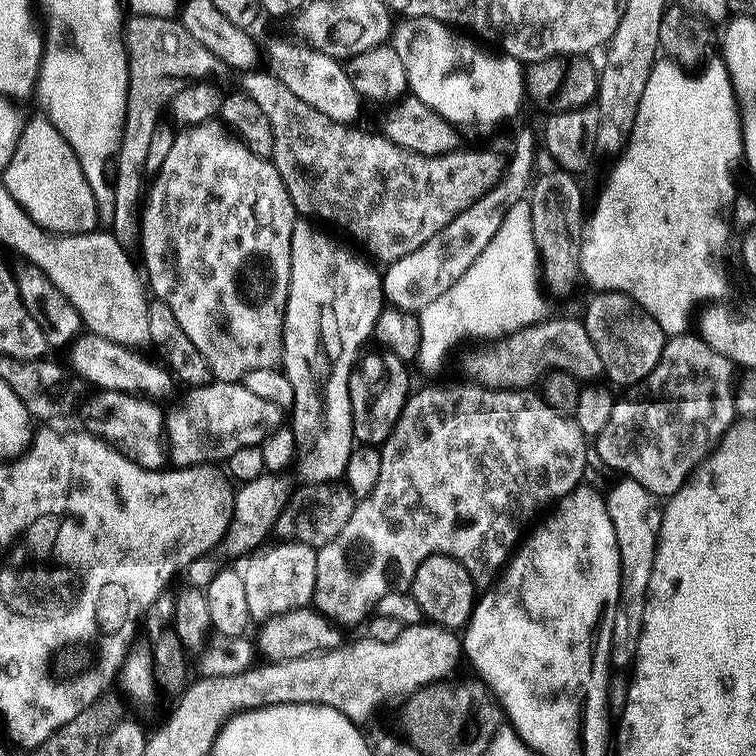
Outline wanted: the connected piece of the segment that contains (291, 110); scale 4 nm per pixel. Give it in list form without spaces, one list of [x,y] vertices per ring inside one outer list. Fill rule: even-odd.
[[[248,70],[241,76],[244,77],[241,78],[239,87],[250,98],[254,98],[254,102],[258,102],[258,106],[262,109],[262,114],[266,114],[266,118],[270,122],[270,130],[274,134],[274,150],[270,159],[276,165],[278,174],[290,194],[290,202],[296,208],[297,213],[304,218],[315,218],[314,216],[317,216],[320,220],[329,220],[330,223],[337,224],[342,231],[349,232],[369,252],[367,255],[373,261],[381,260],[381,265],[390,265],[396,260],[404,258],[411,251],[418,250],[424,242],[429,241],[444,226],[453,222],[455,216],[461,214],[462,210],[466,210],[472,203],[478,202],[480,198],[486,195],[499,182],[501,172],[505,169],[505,161],[502,158],[500,161],[498,153],[479,152],[478,149],[467,148],[467,146],[461,147],[454,152],[442,152],[437,156],[423,156],[414,150],[398,146],[392,140],[386,139],[383,134],[376,133],[375,136],[372,132],[363,132],[362,129],[356,128],[357,126],[339,124],[337,120],[332,120],[326,114],[322,114],[316,110],[314,106],[310,106],[304,102],[302,98],[298,98],[298,94],[293,94],[290,90],[290,86],[286,86],[277,76],[273,76],[267,70]]]

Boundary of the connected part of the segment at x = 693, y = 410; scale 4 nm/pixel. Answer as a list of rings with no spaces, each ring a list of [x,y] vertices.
[[[681,334],[668,338],[665,342],[665,348],[662,350],[657,365],[650,370],[649,374],[642,381],[642,389],[644,388],[644,401],[640,404],[640,437],[637,438],[636,444],[600,444],[595,445],[594,452],[600,455],[600,460],[608,468],[613,468],[616,472],[621,472],[621,477],[638,482],[642,486],[646,486],[646,490],[650,490],[658,498],[667,498],[673,496],[679,488],[692,477],[692,472],[702,463],[702,461],[710,455],[720,445],[720,440],[732,429],[732,425],[736,423],[738,417],[736,415],[736,389],[734,387],[734,376],[732,380],[732,371],[734,365],[729,356],[724,356],[718,350],[714,350],[714,346],[707,344],[699,335]]]

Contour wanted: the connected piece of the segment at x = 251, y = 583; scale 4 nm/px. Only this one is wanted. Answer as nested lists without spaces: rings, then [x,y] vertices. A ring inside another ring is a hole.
[[[276,542],[273,548],[268,547],[253,551],[243,561],[244,568],[240,572],[246,590],[248,619],[252,622],[263,622],[290,610],[309,607],[316,589],[317,549],[299,542]]]

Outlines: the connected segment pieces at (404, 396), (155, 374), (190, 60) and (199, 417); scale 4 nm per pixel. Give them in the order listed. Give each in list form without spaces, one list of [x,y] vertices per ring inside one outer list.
[[[372,352],[359,357],[349,376],[350,414],[353,416],[355,443],[360,446],[379,446],[394,430],[408,401],[408,368],[405,361],[392,352]]]
[[[80,334],[70,344],[72,368],[84,380],[89,380],[100,390],[109,392],[130,392],[137,396],[163,401],[163,396],[172,392],[174,376],[163,363],[143,356],[135,347],[119,344],[95,334]]]
[[[132,14],[123,21],[122,35],[124,38],[124,49],[128,51],[128,101],[126,102],[126,114],[124,115],[124,129],[120,134],[120,146],[114,157],[114,172],[116,168],[116,180],[114,179],[114,191],[116,197],[110,209],[112,215],[111,231],[117,240],[127,241],[127,236],[132,237],[138,230],[138,205],[142,200],[142,188],[140,183],[146,180],[143,166],[146,161],[146,152],[149,149],[150,136],[154,132],[156,124],[161,123],[160,116],[160,87],[164,80],[180,80],[179,82],[196,82],[201,78],[208,78],[215,68],[218,68],[216,55],[202,46],[180,23],[179,19],[167,16],[142,16]]]
[[[209,382],[203,386],[195,387],[191,392],[193,392],[192,397],[181,408],[176,408],[173,412],[169,411],[166,416],[166,436],[170,443],[170,460],[177,468],[190,468],[203,465],[205,462],[214,462],[210,460],[227,461],[228,456],[234,454],[234,450],[238,450],[242,446],[250,446],[251,444],[259,446],[263,444],[264,439],[272,432],[268,429],[268,400],[260,398],[258,394],[254,394],[251,390],[246,390],[246,386],[242,382]]]

